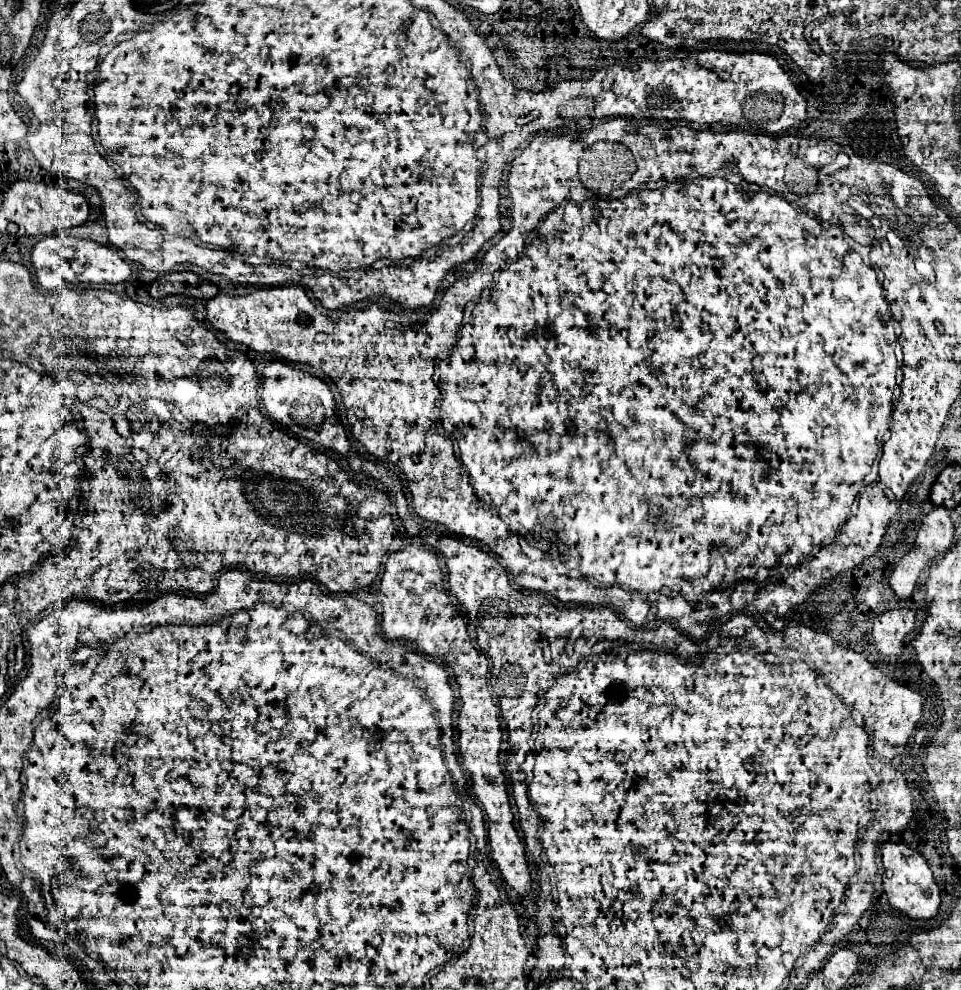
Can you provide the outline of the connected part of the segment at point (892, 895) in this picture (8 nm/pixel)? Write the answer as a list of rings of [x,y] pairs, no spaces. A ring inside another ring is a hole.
[[[885,843],[881,847],[881,855],[883,855],[883,867],[893,871],[891,879],[883,879],[883,887],[889,897],[889,903],[913,919],[935,917],[939,903],[941,903],[941,895],[939,895],[939,887],[933,879],[933,873],[929,869],[927,861],[923,859],[923,855],[919,855],[917,851],[909,849],[903,843]]]

